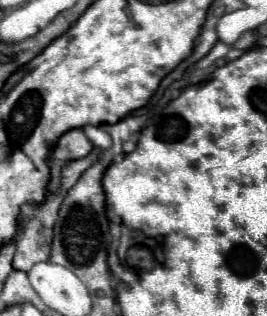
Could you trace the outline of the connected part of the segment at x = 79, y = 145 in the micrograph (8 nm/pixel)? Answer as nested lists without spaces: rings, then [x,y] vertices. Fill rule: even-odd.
[[[72,129],[66,135],[60,137],[58,145],[52,151],[52,159],[58,161],[74,161],[74,159],[82,159],[92,151],[92,143],[88,141],[88,137],[84,135],[82,129]]]

